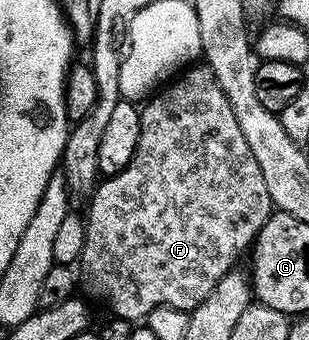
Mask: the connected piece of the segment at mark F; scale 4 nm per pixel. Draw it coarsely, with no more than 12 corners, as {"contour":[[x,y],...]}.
{"contour":[[214,72],[143,103],[85,288],[191,312],[274,209]]}

